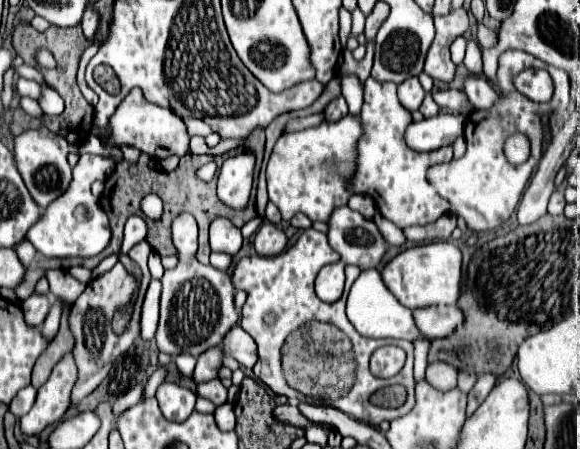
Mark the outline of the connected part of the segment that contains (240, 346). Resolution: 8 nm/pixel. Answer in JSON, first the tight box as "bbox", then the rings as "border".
{"bbox":[222,325,256,369],"border":[[[234,325],[234,329],[230,329],[230,333],[226,333],[224,341],[222,341],[222,351],[230,357],[234,357],[242,367],[252,369],[256,363],[256,345],[254,339],[242,331],[240,325]]]}

